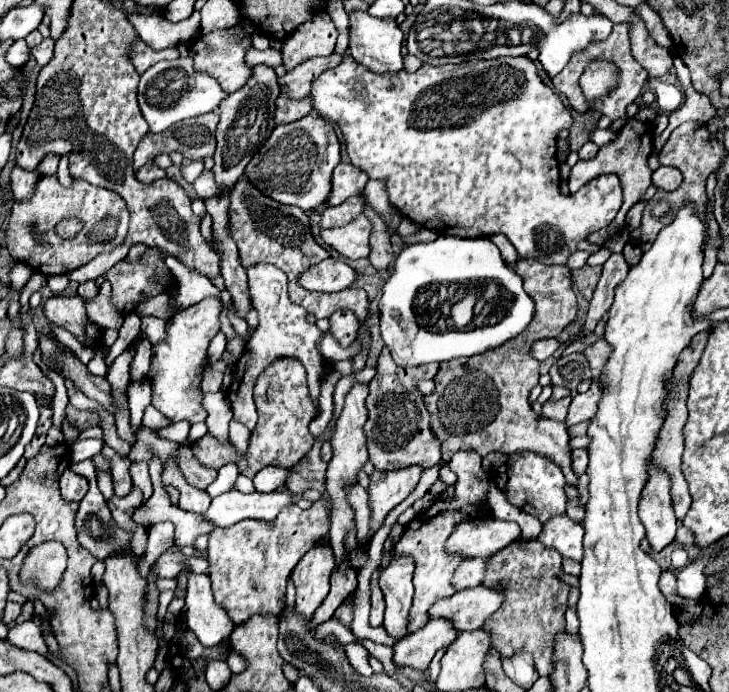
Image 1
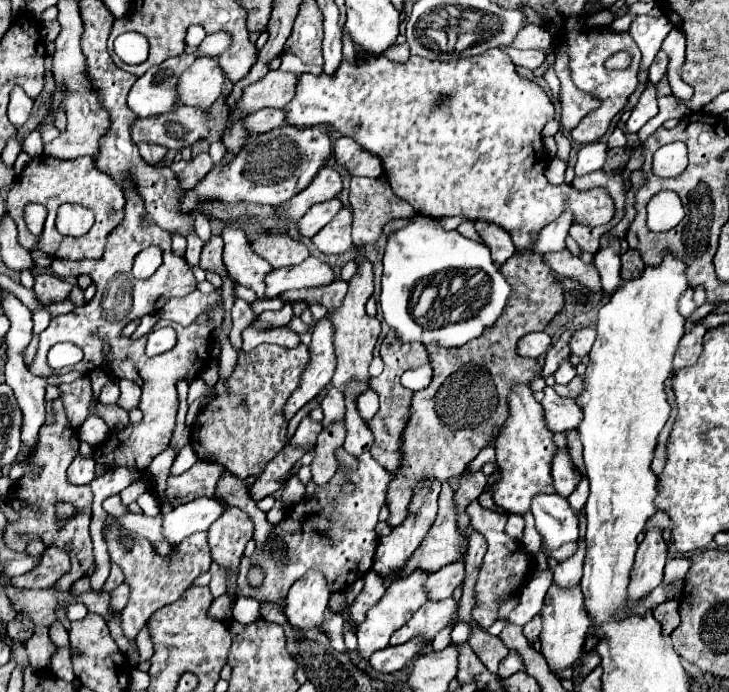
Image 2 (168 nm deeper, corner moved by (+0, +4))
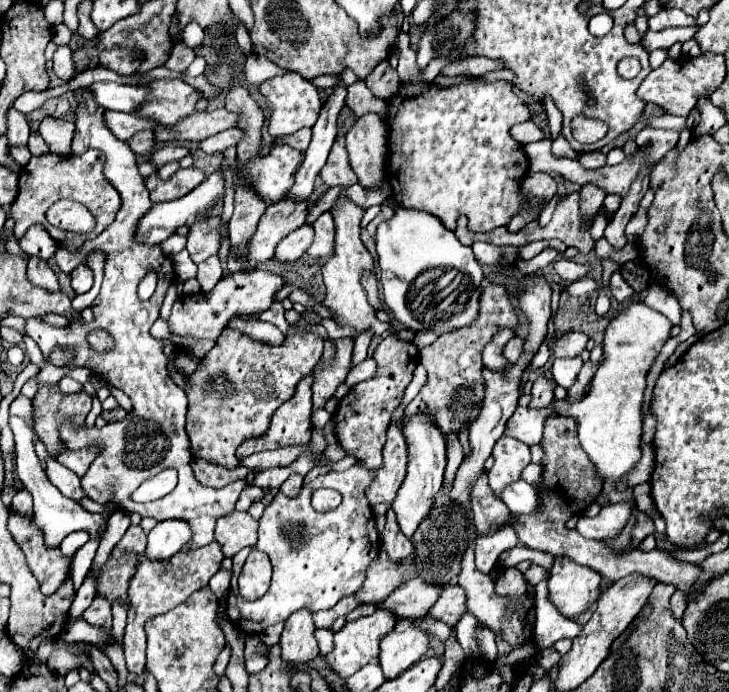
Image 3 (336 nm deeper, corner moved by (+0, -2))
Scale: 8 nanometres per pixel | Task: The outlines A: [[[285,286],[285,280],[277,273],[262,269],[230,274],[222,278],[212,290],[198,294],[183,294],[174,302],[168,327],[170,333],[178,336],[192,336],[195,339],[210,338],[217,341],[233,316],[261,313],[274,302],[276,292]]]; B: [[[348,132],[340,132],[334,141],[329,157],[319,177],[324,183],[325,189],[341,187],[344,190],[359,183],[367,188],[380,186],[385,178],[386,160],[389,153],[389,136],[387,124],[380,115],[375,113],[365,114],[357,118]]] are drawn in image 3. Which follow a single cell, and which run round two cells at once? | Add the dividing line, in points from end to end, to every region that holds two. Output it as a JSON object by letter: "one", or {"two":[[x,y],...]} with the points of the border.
{"A":"one","B":{"two":[[345,134],[344,144],[350,167],[359,182]]}}

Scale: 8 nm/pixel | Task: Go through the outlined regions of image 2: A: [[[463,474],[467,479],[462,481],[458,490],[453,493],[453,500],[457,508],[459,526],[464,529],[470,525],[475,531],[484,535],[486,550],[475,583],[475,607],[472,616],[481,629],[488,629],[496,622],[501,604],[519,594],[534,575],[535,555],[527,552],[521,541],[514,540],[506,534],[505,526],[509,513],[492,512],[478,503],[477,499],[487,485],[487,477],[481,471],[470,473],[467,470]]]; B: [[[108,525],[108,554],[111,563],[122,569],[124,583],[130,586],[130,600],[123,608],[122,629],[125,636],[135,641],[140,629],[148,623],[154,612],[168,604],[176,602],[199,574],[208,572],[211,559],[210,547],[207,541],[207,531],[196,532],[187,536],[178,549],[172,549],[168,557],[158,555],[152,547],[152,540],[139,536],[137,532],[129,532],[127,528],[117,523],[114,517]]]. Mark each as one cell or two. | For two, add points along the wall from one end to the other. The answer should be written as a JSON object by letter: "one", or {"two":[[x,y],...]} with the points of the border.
{"A":{"two":[[476,500],[472,500],[464,509],[468,516],[469,524]]},"B":"one"}

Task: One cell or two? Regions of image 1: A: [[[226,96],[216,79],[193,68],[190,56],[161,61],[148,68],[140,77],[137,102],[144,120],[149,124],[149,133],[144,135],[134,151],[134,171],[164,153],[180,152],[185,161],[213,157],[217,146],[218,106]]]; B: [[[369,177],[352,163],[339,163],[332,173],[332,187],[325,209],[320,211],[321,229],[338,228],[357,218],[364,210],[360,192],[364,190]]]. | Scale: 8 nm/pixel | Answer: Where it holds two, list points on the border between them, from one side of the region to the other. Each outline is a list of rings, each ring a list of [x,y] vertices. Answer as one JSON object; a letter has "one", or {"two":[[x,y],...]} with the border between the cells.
{"A":{"two":[[217,110],[181,119],[172,123],[163,131],[149,133]]},"B":{"two":[[359,195],[352,195],[337,205],[325,207]]}}

